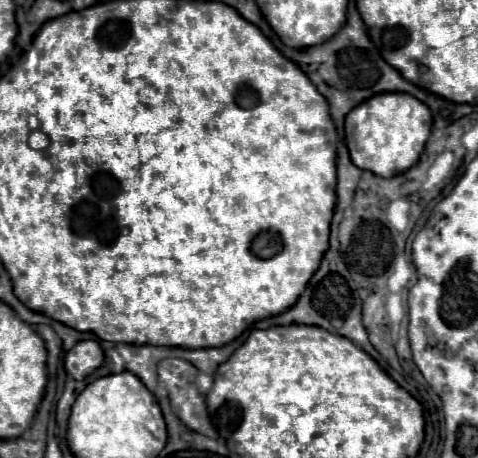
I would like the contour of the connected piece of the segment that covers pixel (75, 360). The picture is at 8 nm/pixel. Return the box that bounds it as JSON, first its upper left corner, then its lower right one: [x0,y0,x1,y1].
[65,340,103,380]

